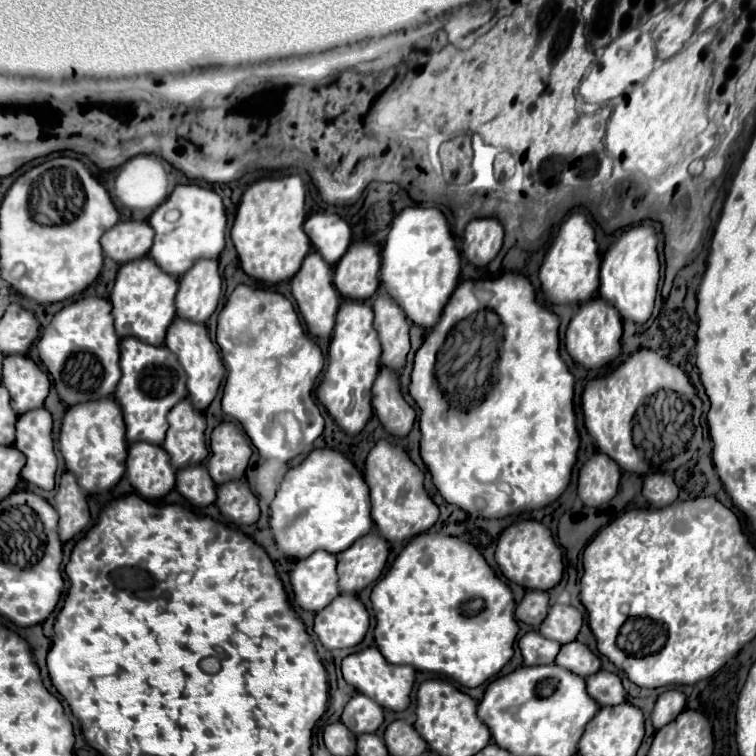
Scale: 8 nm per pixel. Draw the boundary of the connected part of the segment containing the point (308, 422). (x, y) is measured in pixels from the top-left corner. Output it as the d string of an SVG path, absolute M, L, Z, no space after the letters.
M239 285L217 319L217 343L227 367L223 411L243 425L263 459L291 461L323 431L315 387L323 369L317 343L303 331L287 297L267 289Z

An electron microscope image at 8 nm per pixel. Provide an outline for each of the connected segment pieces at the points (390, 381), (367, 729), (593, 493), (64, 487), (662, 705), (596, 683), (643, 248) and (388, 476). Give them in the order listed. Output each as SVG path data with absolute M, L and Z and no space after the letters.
M381 367L373 385L371 399L375 415L391 437L407 437L411 433L415 423L415 411L403 399L399 389L399 377L393 371Z
M357 693L343 711L341 721L353 731L355 735L363 733L375 733L379 725L383 723L383 709L369 697Z
M595 453L593 459L589 459L579 475L579 499L585 507L601 507L609 503L619 489L621 469L613 459L609 459L603 453Z
M69 471L61 477L61 483L55 495L55 509L59 513L59 537L63 543L79 535L91 521L87 499L75 475Z
M665 691L657 699L653 715L651 715L655 729L661 729L667 723L671 723L685 709L685 703L687 703L687 699L685 699L685 695L681 691Z
M599 671L585 681L589 695L599 703L599 707L615 707L617 703L625 703L625 689L615 673Z
M637 225L633 229L627 229L613 241L613 245L603 257L599 295L605 301L613 303L613 307L617 307L623 319L643 325L649 321L655 307L655 297L659 287L659 269L661 265L657 255L657 235L653 227Z
M377 441L365 463L365 481L371 495L371 517L379 535L389 543L403 543L431 529L439 517L439 509L423 489L423 473L393 441Z

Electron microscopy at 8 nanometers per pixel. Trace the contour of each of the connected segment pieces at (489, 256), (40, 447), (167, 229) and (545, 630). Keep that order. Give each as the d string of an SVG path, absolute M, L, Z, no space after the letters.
M473 219L463 237L463 255L479 269L485 269L503 247L503 227L497 219Z
M41 407L17 417L15 447L27 459L21 477L41 489L51 491L55 487L57 457L53 449L53 419L47 409Z
M177 185L147 219L155 231L149 257L169 275L181 277L197 259L219 259L225 249L225 205L221 195L199 185Z
M553 605L539 627L539 633L557 643L571 643L583 625L583 615L571 605Z

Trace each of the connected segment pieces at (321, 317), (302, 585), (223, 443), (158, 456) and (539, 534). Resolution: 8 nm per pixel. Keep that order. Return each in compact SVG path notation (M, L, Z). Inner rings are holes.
M313 251L305 257L301 271L291 279L291 293L297 301L299 313L307 325L309 335L331 339L333 327L335 327L335 315L337 315L337 309L341 303L341 295L333 287L333 267L329 263L325 263L317 251Z
M315 551L307 559L297 561L291 571L291 585L295 593L295 603L305 611L325 609L337 595L337 559L327 551Z
M221 423L211 433L209 475L215 485L243 479L251 457L251 445L245 433L233 423Z
M131 443L127 457L127 481L145 499L159 501L175 487L175 469L163 447Z
M517 521L511 527L507 527L499 537L499 543L497 543L497 549L495 549L495 561L501 569L501 573L509 581L521 585L527 591L551 591L563 577L563 553L557 547L557 543L553 541L551 531L537 521Z

